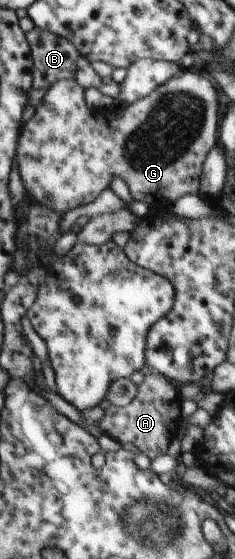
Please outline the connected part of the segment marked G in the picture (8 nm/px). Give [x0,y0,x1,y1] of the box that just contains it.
[16,70,219,215]

